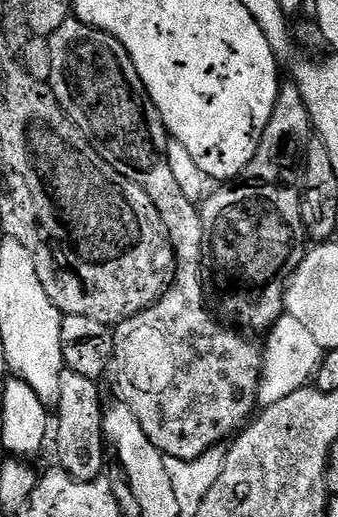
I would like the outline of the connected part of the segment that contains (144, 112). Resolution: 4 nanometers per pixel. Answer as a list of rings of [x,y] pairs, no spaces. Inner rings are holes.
[[[76,18],[63,22],[63,26],[59,26],[59,30],[47,39],[51,46],[51,78],[47,83],[59,106],[63,106],[69,120],[89,137],[99,155],[107,158],[119,174],[134,180],[148,194],[169,231],[173,253],[177,256],[173,282],[156,304],[113,328],[115,372],[117,368],[120,399],[129,407],[131,414],[135,414],[139,426],[143,426],[143,434],[151,438],[161,455],[194,460],[207,454],[207,450],[224,445],[254,415],[261,385],[262,349],[244,340],[240,331],[216,324],[205,305],[205,280],[201,277],[201,267],[206,267],[207,253],[201,209],[191,198],[187,198],[187,194],[183,194],[179,182],[175,182],[175,173],[169,161],[171,137],[125,47],[111,34],[92,28]]]

